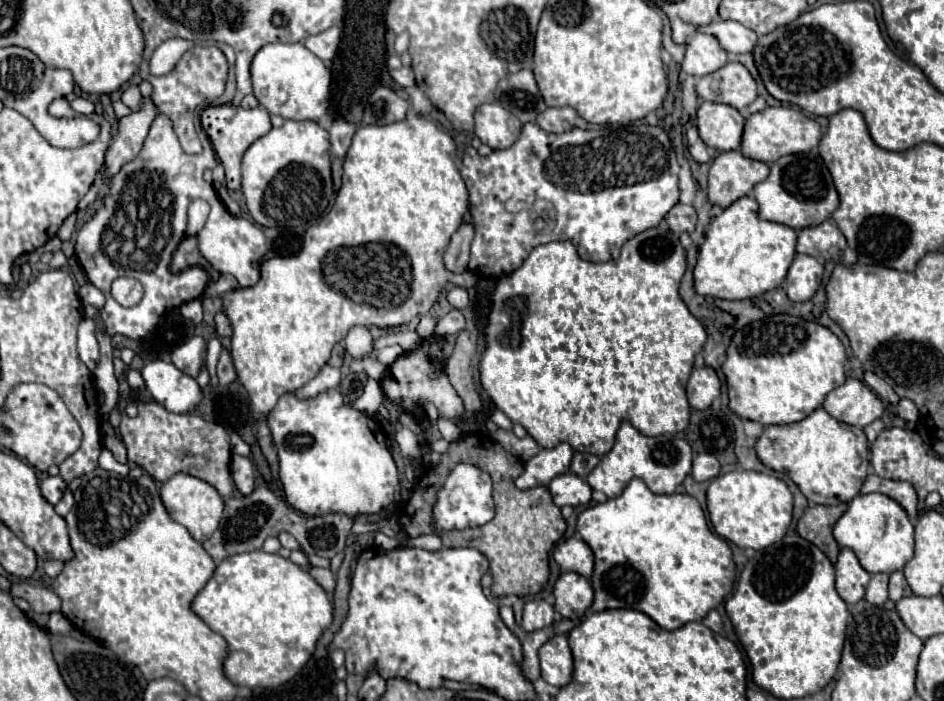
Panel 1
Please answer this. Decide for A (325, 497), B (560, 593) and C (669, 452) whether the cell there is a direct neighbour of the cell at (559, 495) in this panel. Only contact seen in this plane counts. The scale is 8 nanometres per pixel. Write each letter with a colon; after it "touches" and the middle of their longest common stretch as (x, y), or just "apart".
A: apart
B: apart
C: touches (590, 486)

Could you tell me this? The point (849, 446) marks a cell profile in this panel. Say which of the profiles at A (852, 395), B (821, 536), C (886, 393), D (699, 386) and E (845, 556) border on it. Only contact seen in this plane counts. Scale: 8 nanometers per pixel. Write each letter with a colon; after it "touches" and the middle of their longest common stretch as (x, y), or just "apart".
A: touches (840, 420)
B: touches (829, 505)
C: apart
D: apart
E: apart

